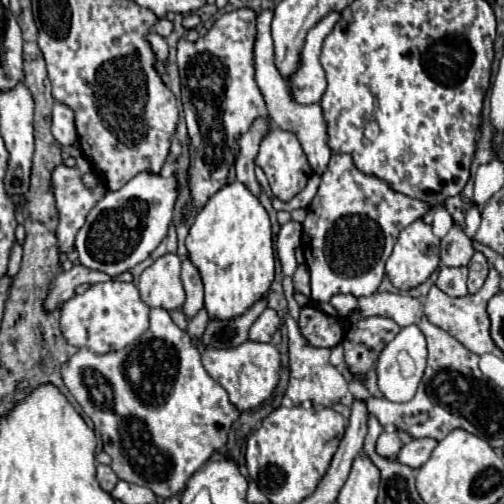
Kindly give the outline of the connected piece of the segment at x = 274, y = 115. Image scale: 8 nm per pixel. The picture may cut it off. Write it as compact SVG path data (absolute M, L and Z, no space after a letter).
M270 9L260 11L258 17L256 17L256 29L258 29L256 47L254 47L256 83L258 83L258 89L260 89L262 97L264 97L264 101L266 101L270 119L276 125L280 125L282 129L294 131L298 135L298 139L302 141L302 147L304 147L304 153L308 157L308 163L310 163L312 171L316 175L322 175L326 171L326 167L328 167L328 161L330 161L328 131L326 131L326 121L324 121L324 115L322 115L322 107L318 103L314 103L314 105L300 105L300 103L294 103L288 97L286 81L282 81L282 75L278 73L278 69L274 69L274 45L272 45L272 37L270 37L270 17L272 17Z

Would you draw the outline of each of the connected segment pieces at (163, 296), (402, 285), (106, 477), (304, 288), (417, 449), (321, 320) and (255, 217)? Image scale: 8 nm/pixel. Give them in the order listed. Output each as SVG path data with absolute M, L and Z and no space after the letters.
M164 255L156 259L138 279L140 297L148 307L180 309L186 293L180 283L180 259L178 255Z
M422 219L410 223L406 229L402 229L394 251L390 259L386 261L386 275L390 277L392 285L400 291L410 291L412 287L422 285L434 269L440 265L440 239L432 233L432 225L424 223Z
M96 465L96 479L98 479L100 487L102 487L104 491L108 491L108 493L110 493L110 491L116 487L116 483L118 483L116 473L114 473L108 465Z
M300 265L296 275L294 275L294 287L300 289L306 297L310 297L310 273L306 265Z
M412 439L398 453L398 461L412 469L418 469L430 459L430 453L434 451L436 445L438 445L436 439Z
M304 307L300 317L300 329L306 339L318 347L334 347L342 341L344 329L336 317L326 317L314 307Z
M232 181L206 201L206 205L200 209L188 231L186 247L190 261L194 261L194 265L202 275L204 293L206 293L204 307L208 309L210 317L222 317L222 319L238 317L246 309L250 309L254 301L258 301L264 293L268 293L270 283L274 279L274 249L272 249L270 217L262 207L262 203L258 201L258 197L252 195L252 191L244 183Z

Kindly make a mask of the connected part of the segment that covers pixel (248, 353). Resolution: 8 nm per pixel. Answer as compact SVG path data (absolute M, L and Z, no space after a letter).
M246 341L238 349L205 349L201 361L208 375L228 391L230 401L238 405L240 411L250 411L266 401L280 379L280 353L270 343Z

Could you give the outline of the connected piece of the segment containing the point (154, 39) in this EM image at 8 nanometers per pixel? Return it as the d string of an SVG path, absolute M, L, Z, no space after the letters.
M150 33L150 45L152 45L154 55L156 55L156 69L158 69L158 73L162 73L164 71L164 65L162 63L168 57L168 45L166 45L164 37L160 37L156 33Z

